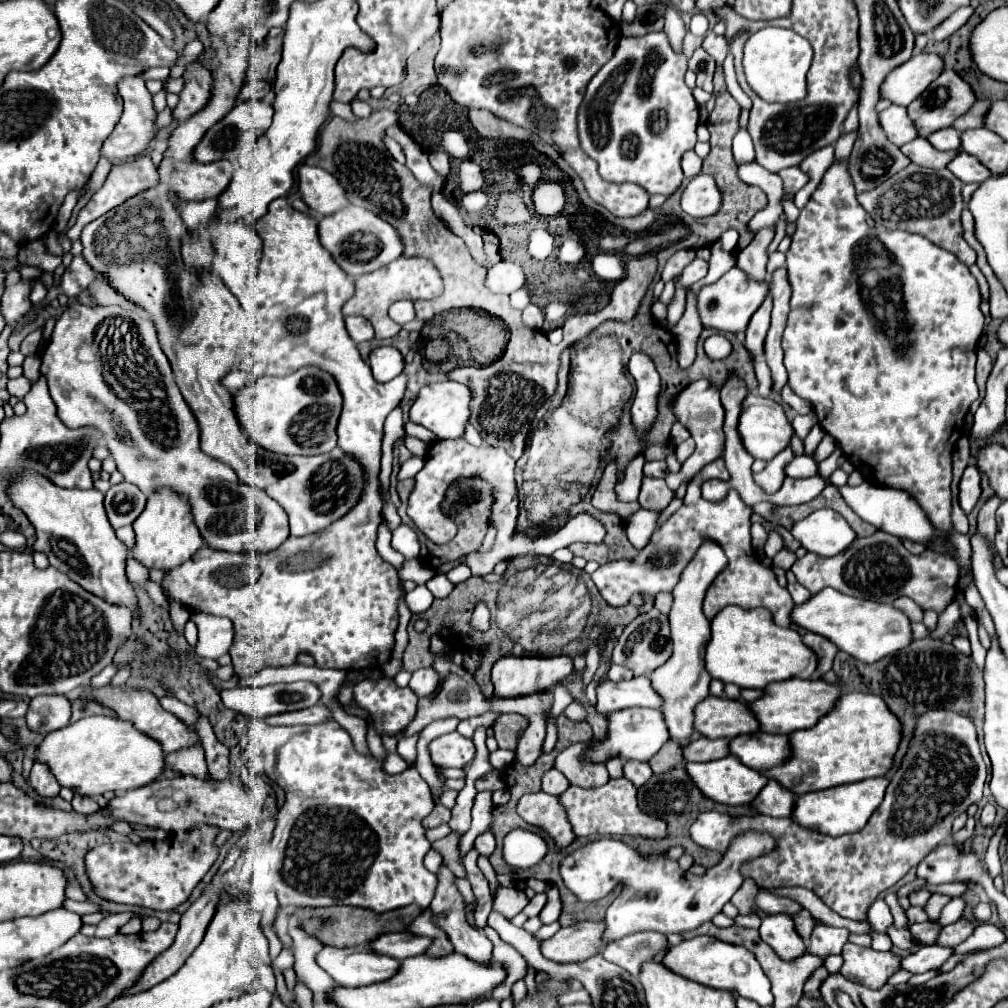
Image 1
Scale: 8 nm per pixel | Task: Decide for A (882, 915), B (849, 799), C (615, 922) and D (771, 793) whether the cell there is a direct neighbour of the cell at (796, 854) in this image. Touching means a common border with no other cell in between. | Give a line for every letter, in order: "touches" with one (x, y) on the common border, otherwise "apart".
A: touches (869, 908)
B: touches (844, 833)
C: touches (759, 856)
D: touches (774, 816)

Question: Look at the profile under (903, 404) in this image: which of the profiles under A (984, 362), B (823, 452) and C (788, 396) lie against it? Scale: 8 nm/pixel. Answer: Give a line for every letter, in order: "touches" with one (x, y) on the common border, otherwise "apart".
A: touches (975, 379)
B: touches (832, 437)
C: touches (801, 396)

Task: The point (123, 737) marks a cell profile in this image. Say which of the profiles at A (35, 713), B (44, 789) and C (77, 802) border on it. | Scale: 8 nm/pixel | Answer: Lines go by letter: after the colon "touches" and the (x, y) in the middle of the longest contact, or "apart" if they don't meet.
A: touches (57, 729)
B: touches (50, 768)
C: touches (84, 795)

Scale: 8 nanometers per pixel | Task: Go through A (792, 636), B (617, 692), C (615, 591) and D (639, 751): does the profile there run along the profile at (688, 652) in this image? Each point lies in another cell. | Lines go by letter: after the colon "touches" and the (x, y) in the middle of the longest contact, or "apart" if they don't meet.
A: touches (705, 650)
B: touches (657, 691)
C: touches (715, 576)
D: touches (665, 723)

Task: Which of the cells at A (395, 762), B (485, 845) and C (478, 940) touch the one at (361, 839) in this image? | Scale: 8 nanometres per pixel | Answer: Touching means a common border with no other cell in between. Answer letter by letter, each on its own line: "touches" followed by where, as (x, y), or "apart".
A: touches (390, 773)
B: apart
C: touches (434, 891)

